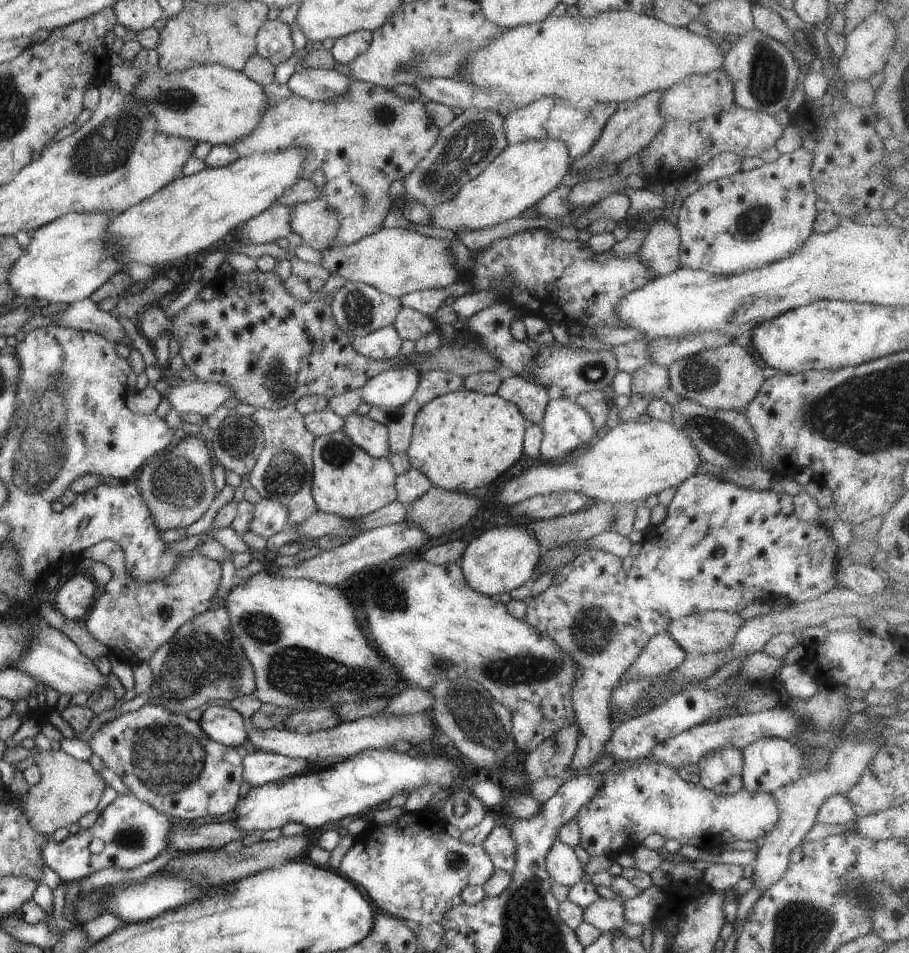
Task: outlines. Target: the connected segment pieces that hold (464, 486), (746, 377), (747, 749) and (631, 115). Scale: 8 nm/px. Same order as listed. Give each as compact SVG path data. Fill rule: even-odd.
M517 375L504 376L495 395L461 387L436 396L415 414L406 450L410 468L444 491L467 493L473 488L490 486L519 460L526 424L540 424L548 399L543 386Z
M727 343L680 358L668 366L669 388L680 398L708 409L734 410L744 407L757 394L764 381L761 369L743 347Z
M761 737L746 744L741 749L742 769L741 780L742 787L747 792L769 793L775 792L777 788L781 788L787 782L795 782L801 776L809 776L819 772L821 768L825 768L825 764L831 758L830 750L815 750L813 754L809 754L807 758L803 756L803 750L799 744L793 744L789 739L779 737Z
M648 92L635 100L617 103L615 112L607 119L601 134L593 143L593 146L569 165L569 172L579 172L587 166L601 166L601 164L619 164L622 160L633 156L639 150L645 148L655 132L663 126L664 118L659 114L659 100L662 92Z

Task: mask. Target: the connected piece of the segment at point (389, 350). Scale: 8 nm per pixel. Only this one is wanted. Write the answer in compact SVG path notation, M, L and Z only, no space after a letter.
M389 325L365 336L352 338L349 343L358 355L375 360L389 360L399 355L401 341L393 326Z

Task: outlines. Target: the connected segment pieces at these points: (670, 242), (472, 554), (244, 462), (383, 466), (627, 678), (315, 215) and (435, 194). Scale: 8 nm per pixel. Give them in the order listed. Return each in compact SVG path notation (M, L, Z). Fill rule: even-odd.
M657 218L636 252L653 274L669 274L679 268L679 232L675 224Z
M501 525L485 530L467 543L458 565L471 590L480 596L498 597L528 581L541 557L539 542L533 534L528 534L523 526Z
M225 417L209 438L209 448L214 461L225 470L231 470L242 478L246 478L251 472L257 456L263 448L264 438L260 426L257 426L250 417Z
M342 430L313 440L311 496L319 512L349 519L371 514L396 500L395 477L387 457L369 456L355 446Z
M666 630L657 632L641 650L641 654L629 664L629 668L618 678L621 682L631 682L635 678L662 676L677 668L687 657L686 652L667 634Z
M324 199L293 205L289 224L291 231L300 236L309 248L318 251L329 248L329 242L339 228L337 214L329 210Z
M465 108L456 111L454 118L445 127L438 129L437 140L417 162L413 170L401 181L403 200L391 202L391 210L402 213L408 203L416 202L431 212L437 204L451 200L453 194L471 178L477 178L481 170L489 164L508 145L503 132L502 114L493 110Z

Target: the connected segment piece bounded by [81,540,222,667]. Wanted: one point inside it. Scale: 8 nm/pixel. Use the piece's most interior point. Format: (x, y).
(131, 619)

